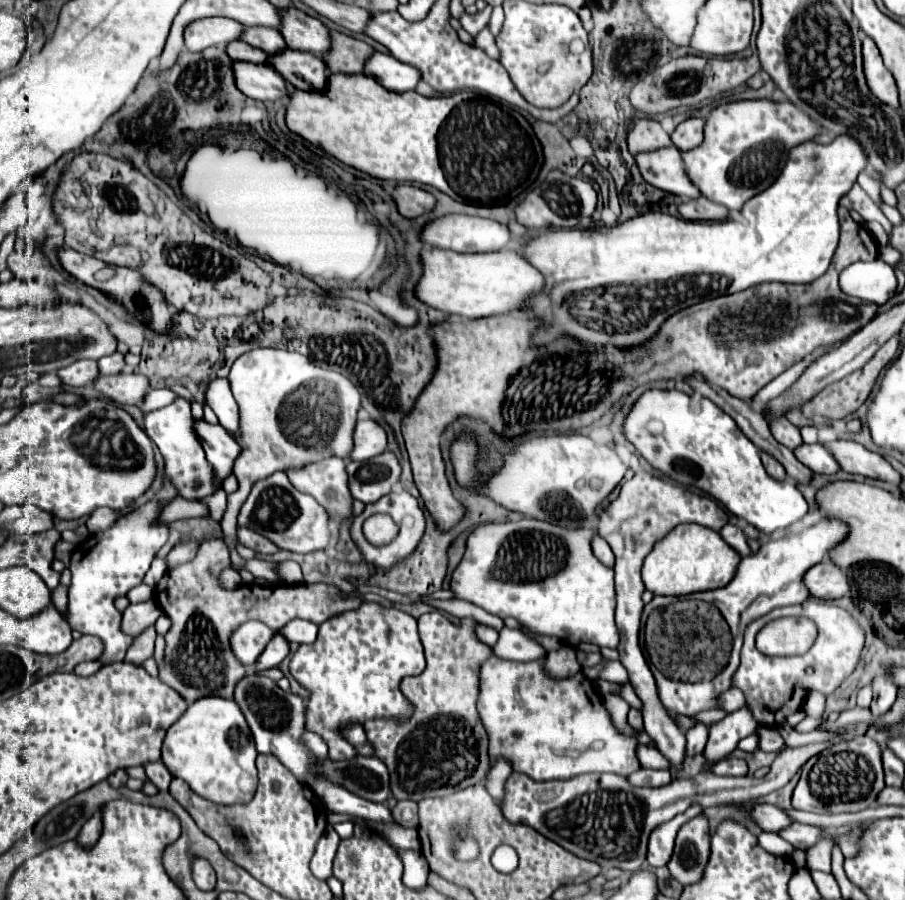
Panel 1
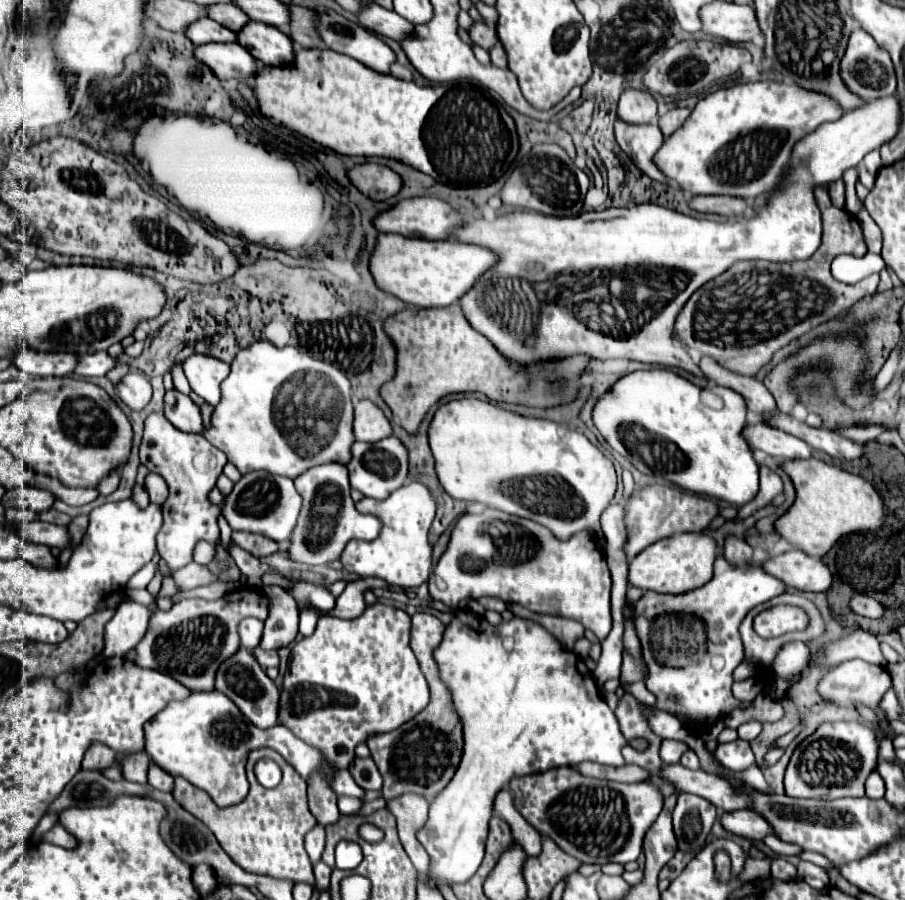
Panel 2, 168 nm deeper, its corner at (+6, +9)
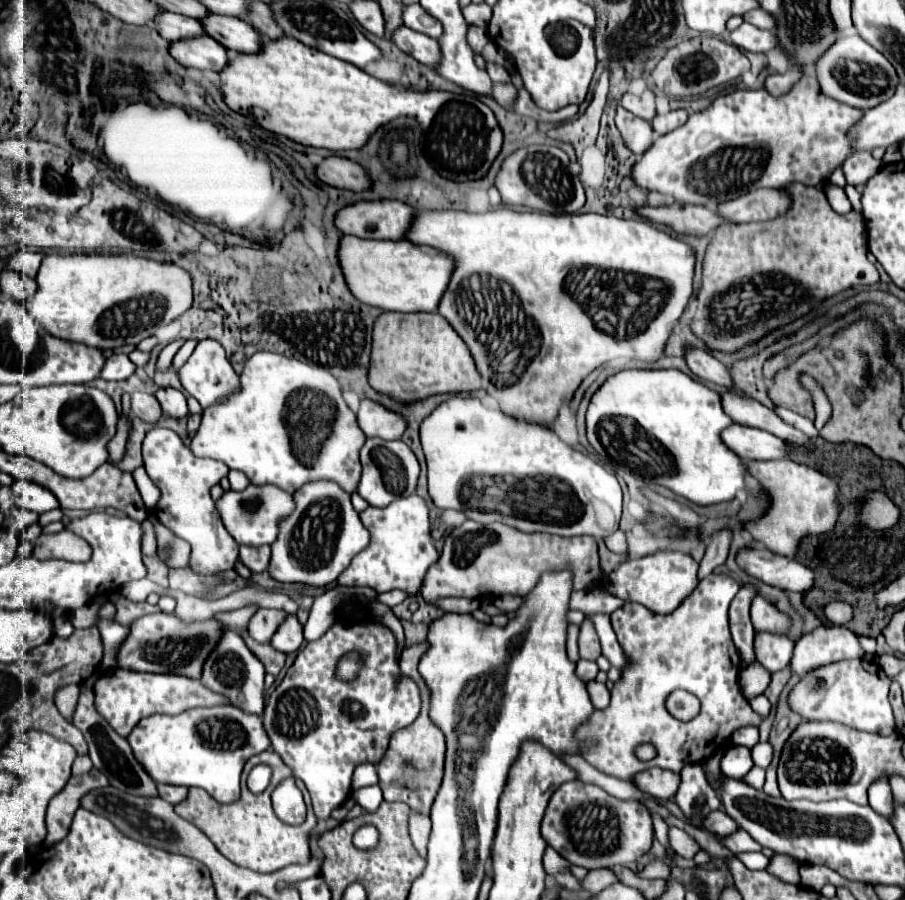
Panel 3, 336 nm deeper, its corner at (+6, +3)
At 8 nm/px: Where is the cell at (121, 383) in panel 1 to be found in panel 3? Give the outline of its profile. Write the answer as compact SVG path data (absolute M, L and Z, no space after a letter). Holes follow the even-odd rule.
M134 393L132 395L132 413L144 423L158 423L164 417L164 411L154 395Z

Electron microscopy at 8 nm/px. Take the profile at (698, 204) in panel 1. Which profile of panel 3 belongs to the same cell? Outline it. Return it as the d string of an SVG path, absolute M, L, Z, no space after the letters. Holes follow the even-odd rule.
M766 187L718 205L718 213L732 223L768 221L776 215L784 215L784 211L788 211L788 195L784 195L784 189Z

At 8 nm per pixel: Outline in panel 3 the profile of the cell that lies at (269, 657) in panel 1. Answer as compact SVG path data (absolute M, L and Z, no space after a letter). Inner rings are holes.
M288 615L288 619L280 625L280 629L274 633L270 643L282 653L292 653L292 651L300 649L302 641L304 641L302 625L298 623L296 615Z

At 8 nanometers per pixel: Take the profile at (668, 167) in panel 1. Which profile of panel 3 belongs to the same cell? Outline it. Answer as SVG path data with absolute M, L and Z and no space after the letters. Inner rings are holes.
M618 107L618 113L616 113L616 127L618 131L622 133L626 145L640 157L650 145L652 145L652 139L654 139L654 131L650 127L648 121L632 115L630 111L624 111L624 107Z

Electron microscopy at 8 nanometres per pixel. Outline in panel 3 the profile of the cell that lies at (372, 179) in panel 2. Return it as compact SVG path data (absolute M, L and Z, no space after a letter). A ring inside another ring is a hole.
M336 155L326 157L322 163L316 165L316 177L338 189L362 191L370 185L366 171L358 163Z

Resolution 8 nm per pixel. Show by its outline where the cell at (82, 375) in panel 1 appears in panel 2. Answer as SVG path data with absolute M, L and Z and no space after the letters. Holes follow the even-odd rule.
M106 351L82 353L82 355L78 355L78 363L74 367L74 375L80 375L80 377L102 377L114 365L116 365L116 361L110 359Z

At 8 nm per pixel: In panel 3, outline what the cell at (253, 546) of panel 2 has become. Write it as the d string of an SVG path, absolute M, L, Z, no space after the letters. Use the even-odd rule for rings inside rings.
M242 545L240 547L240 561L252 573L266 571L266 567L270 563L270 545L264 545L264 547L248 547L248 545Z

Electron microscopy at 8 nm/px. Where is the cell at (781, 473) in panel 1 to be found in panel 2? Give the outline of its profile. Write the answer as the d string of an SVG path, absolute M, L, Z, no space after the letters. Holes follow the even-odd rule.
M766 465L760 467L760 493L756 497L756 501L744 505L738 513L740 519L752 515L756 509L760 509L762 505L768 505L778 493L782 493L782 479L778 477L778 473L774 473L772 469L768 469Z

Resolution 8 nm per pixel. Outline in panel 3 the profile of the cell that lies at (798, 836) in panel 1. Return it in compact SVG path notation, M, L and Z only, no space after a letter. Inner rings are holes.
M722 809L708 813L704 817L704 823L702 825L704 825L704 829L708 829L710 833L716 833L720 837L726 837L726 835L730 835L730 833L734 833L738 829L736 821L732 817L728 817Z

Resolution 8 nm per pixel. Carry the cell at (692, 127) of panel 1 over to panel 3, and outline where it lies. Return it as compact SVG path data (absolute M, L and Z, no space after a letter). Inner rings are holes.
M676 109L676 111L670 111L666 115L656 115L652 119L652 129L658 135L664 135L664 133L670 133L676 127L680 127L686 119L688 119L688 111L686 109Z

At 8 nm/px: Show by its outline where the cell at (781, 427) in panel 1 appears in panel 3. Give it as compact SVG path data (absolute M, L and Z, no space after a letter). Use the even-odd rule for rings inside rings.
M688 345L686 347L686 353L684 353L684 361L688 363L690 371L706 381L712 381L712 383L718 383L722 387L730 387L732 381L730 381L730 373L726 369L726 365L722 365L716 357L712 357L706 349L698 349L698 347L692 347Z

